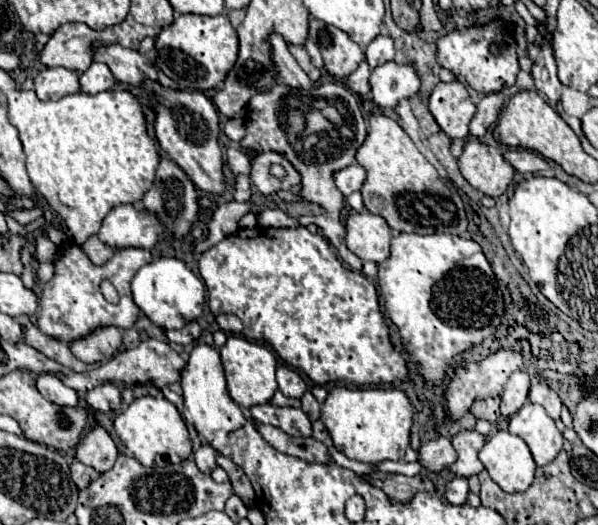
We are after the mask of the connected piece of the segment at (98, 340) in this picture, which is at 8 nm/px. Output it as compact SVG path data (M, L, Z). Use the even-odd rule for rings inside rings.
M115 326L95 328L87 336L69 342L71 352L81 362L87 362L87 364L95 364L111 358L119 346L121 346L121 330Z

